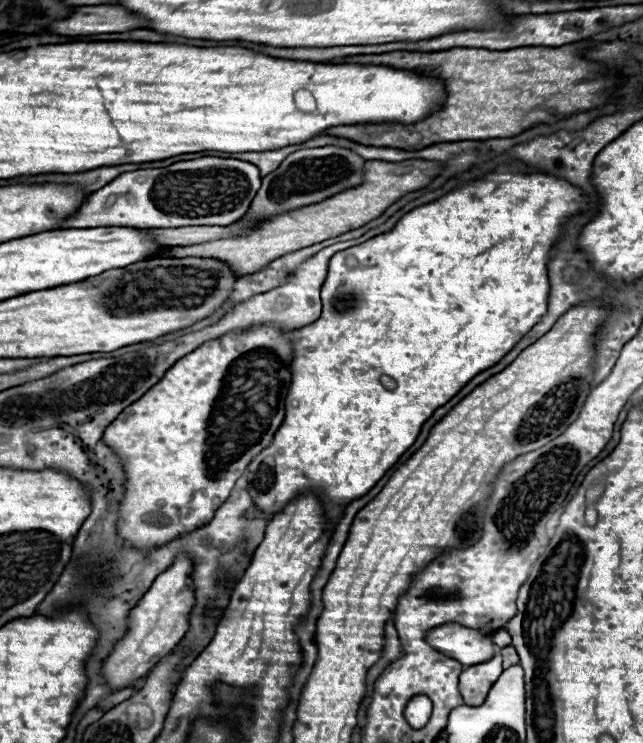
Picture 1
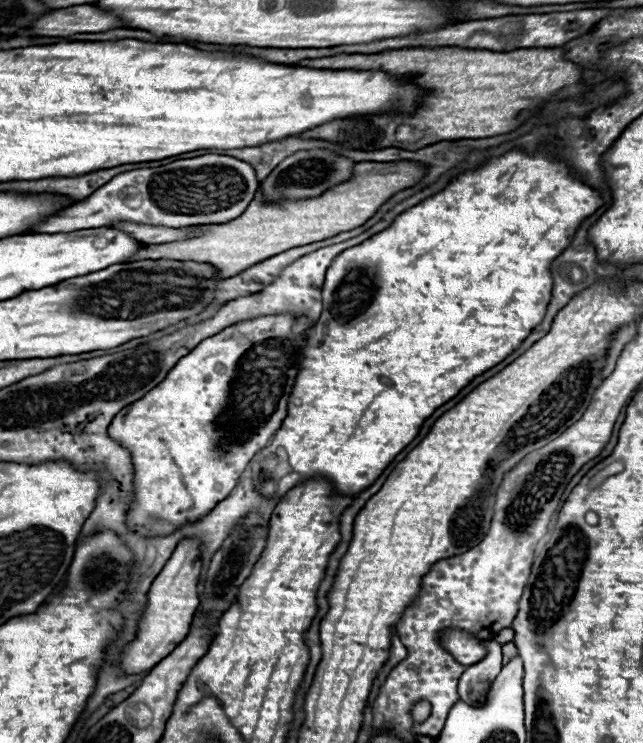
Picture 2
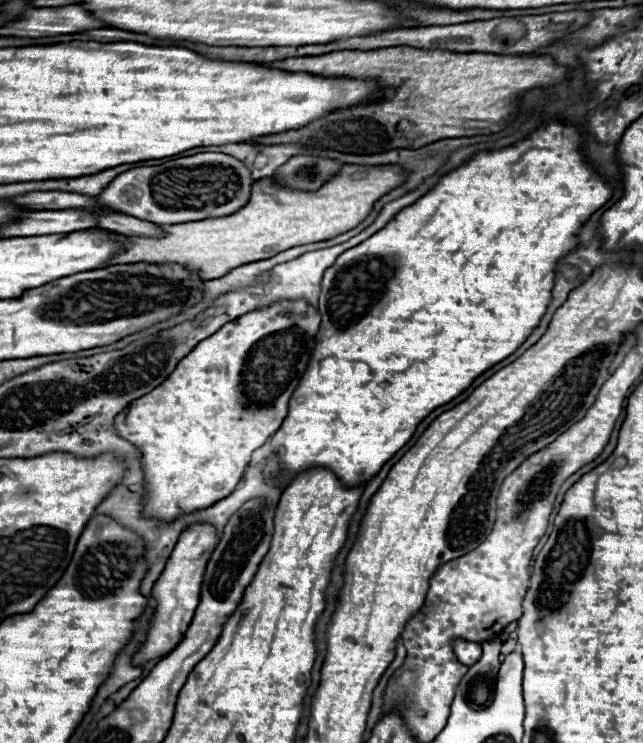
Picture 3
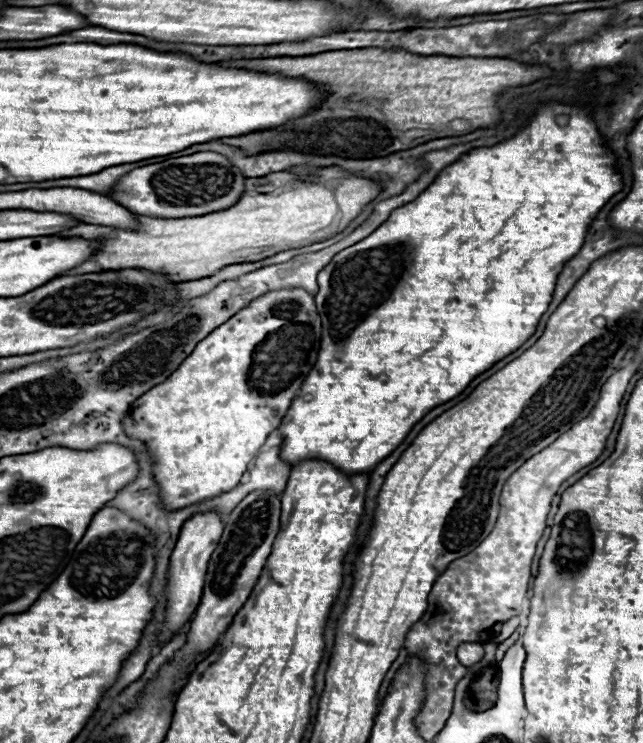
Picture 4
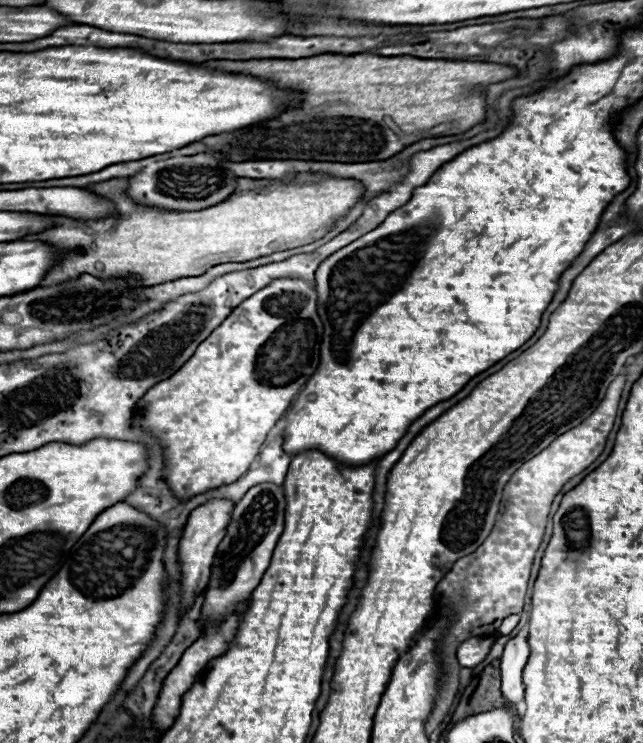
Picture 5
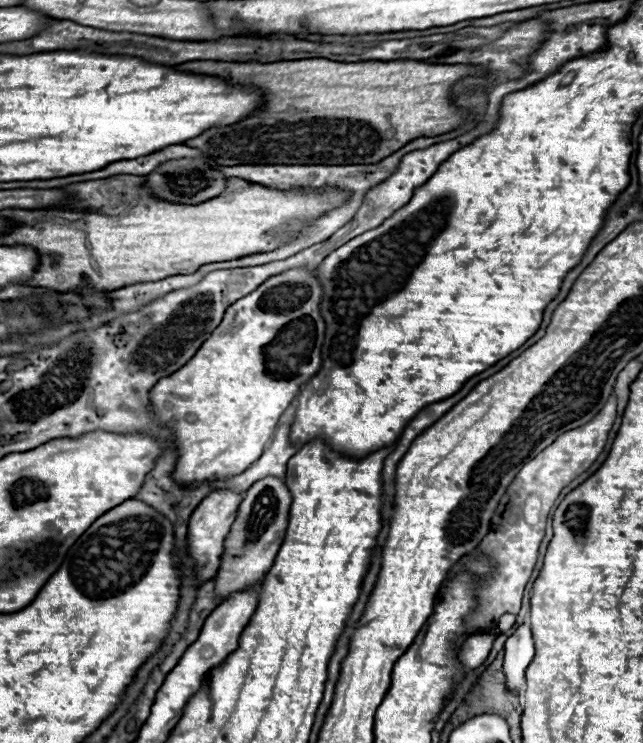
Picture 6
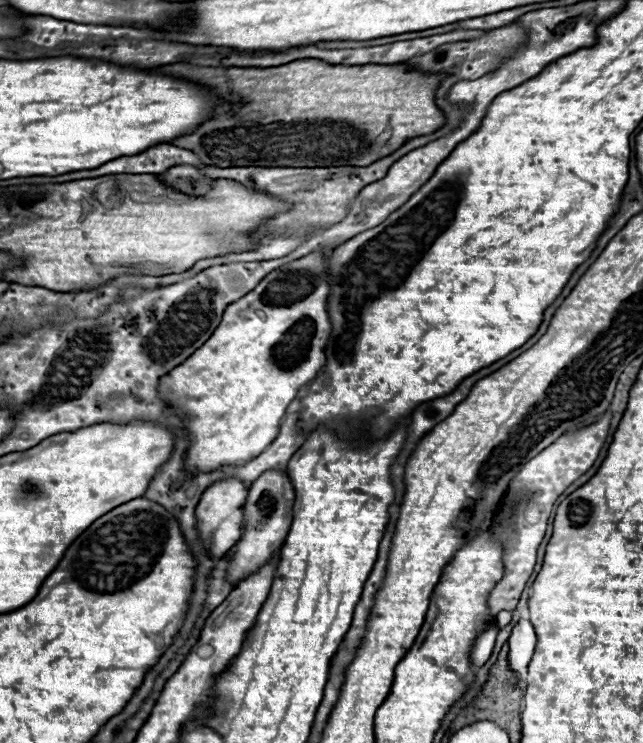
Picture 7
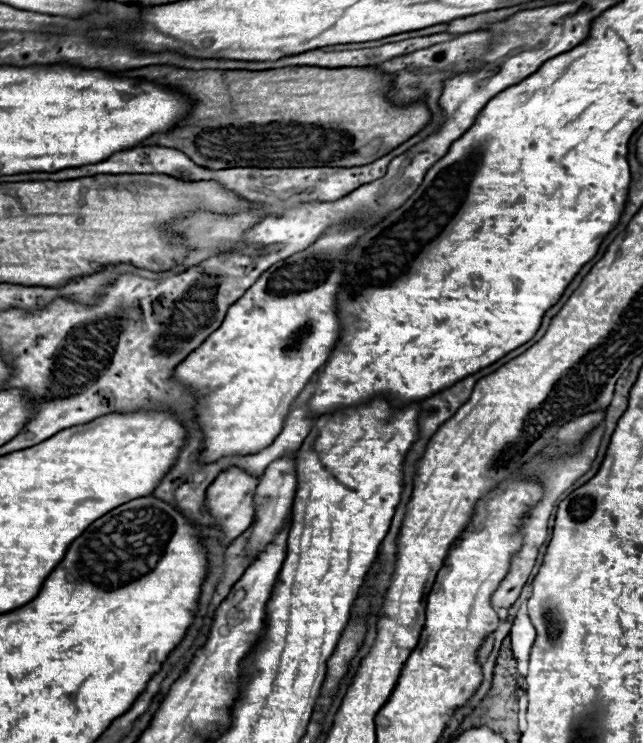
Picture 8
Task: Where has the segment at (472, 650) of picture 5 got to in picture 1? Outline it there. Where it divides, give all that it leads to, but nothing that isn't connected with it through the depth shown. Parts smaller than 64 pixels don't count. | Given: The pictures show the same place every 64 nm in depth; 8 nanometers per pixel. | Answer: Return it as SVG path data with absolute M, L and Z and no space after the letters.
M444 624L432 628L428 634L428 642L446 656L460 660L462 664L474 666L490 660L496 650L490 636L484 636L472 628L464 628L460 624Z

